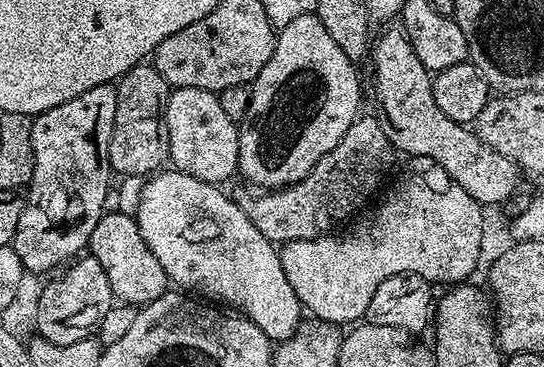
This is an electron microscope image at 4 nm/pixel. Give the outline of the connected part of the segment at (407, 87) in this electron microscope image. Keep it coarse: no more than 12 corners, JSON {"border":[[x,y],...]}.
{"border":[[402,29],[369,50],[377,117],[396,151],[441,164],[484,208],[519,165],[433,100]]}

